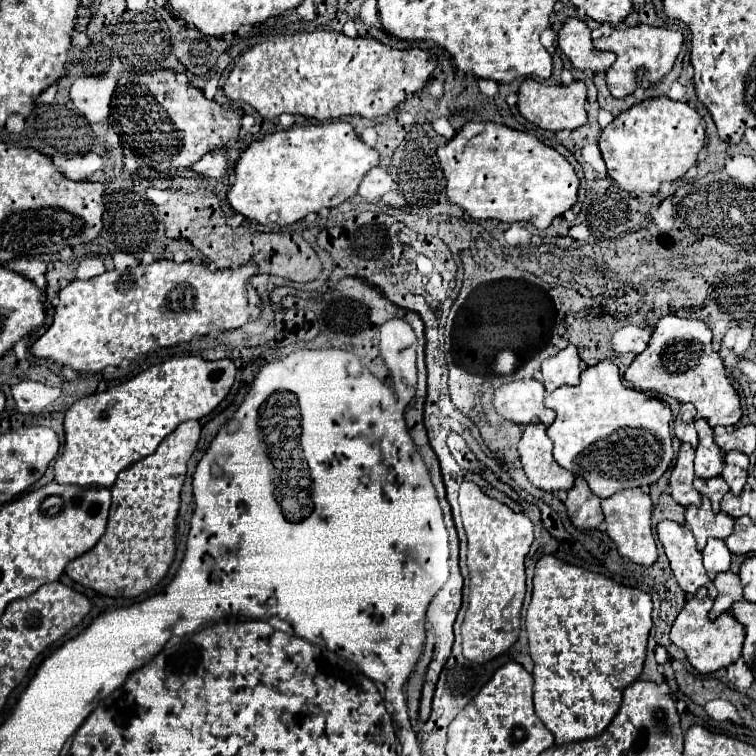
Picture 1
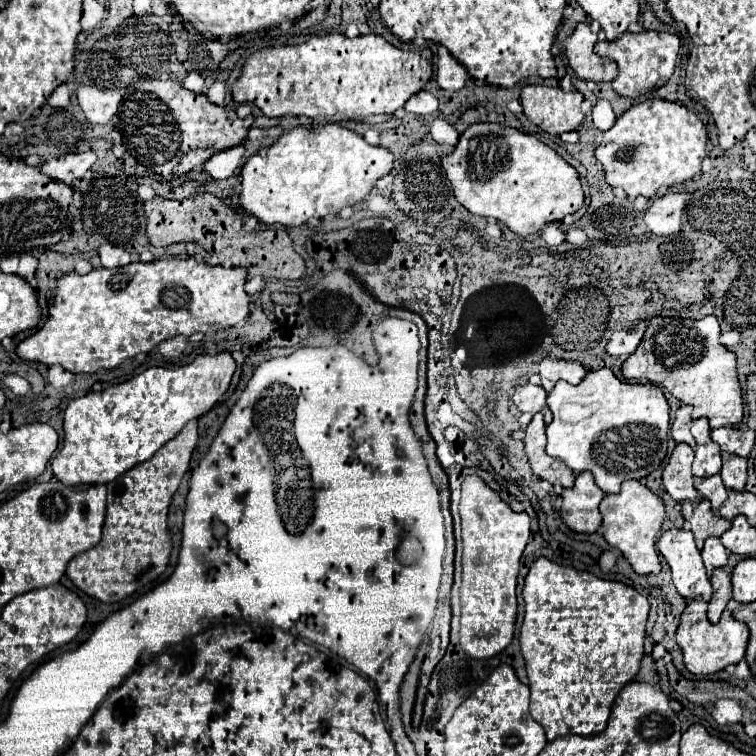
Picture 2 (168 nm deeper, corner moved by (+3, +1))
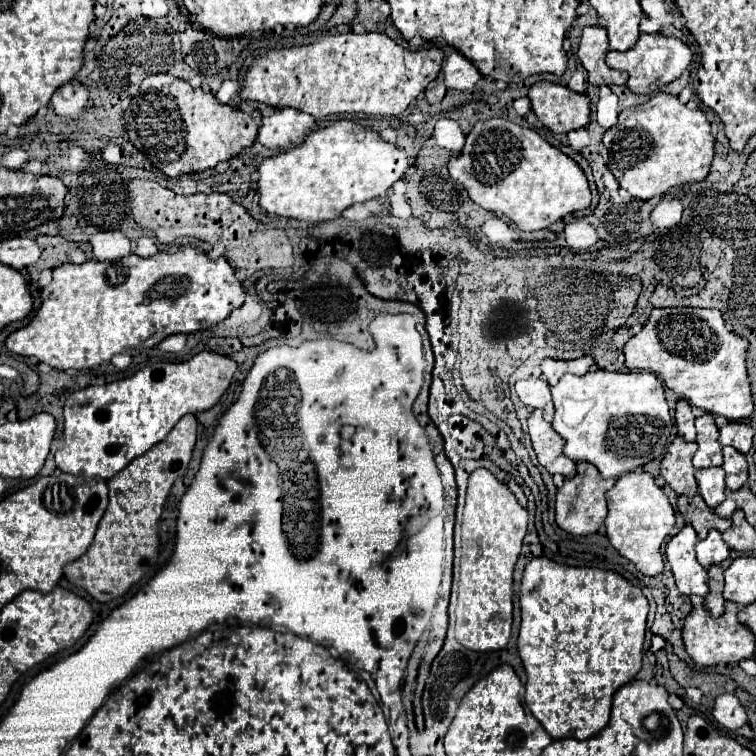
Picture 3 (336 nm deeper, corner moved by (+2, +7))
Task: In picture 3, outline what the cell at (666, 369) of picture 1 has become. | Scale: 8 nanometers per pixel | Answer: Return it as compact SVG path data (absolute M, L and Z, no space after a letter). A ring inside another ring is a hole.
M655 308L641 328L623 348L625 366L629 370L645 370L657 374L667 388L677 394L683 394L693 406L717 416L725 416L727 420L743 420L749 418L755 410L755 402L751 396L751 382L745 368L749 342L725 328L719 310L711 308Z

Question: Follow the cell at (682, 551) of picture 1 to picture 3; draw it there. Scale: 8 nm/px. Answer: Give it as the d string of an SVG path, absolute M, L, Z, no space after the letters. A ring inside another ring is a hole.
M687 524L669 540L665 554L679 592L685 596L707 596L707 570L695 558L695 542L697 534Z

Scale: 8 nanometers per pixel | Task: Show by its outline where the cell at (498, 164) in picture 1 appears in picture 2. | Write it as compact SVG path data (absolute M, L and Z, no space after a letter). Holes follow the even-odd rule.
M492 122L472 124L470 128L466 128L464 134L460 134L454 152L442 156L440 162L452 184L452 192L456 200L466 210L470 210L474 216L494 218L520 236L534 234L542 230L544 224L562 220L566 214L574 214L584 204L584 192L578 180L578 172L556 150L542 144L532 134L518 132L516 128L508 128Z

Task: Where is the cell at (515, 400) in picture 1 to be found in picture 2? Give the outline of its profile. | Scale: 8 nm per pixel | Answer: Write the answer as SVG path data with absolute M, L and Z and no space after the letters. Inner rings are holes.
M534 384L516 386L512 402L518 406L520 412L528 412L528 414L540 412L546 424L552 422L552 412L546 408L546 392L542 386L534 386Z

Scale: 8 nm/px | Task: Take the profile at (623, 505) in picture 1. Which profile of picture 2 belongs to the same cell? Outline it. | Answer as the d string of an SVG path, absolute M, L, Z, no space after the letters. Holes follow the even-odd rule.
M628 480L620 488L618 494L608 494L600 502L600 512L604 516L604 538L610 546L618 548L622 556L632 564L638 574L660 572L660 558L656 552L656 538L660 534L660 526L664 522L664 504L662 500L650 492L642 482Z

